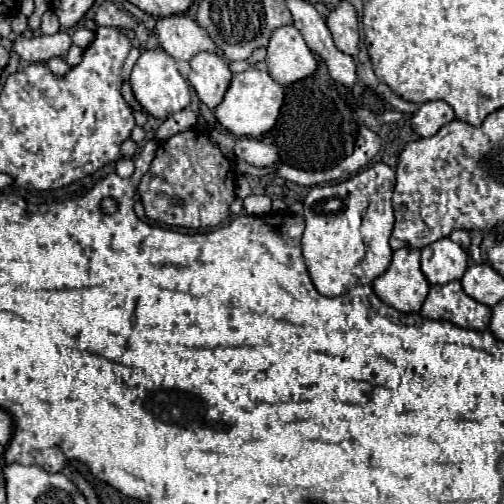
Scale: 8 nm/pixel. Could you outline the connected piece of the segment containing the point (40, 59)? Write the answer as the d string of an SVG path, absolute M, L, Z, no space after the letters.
M58 31L56 35L38 35L32 39L18 37L14 51L28 63L48 63L54 57L66 57L70 49L70 35Z

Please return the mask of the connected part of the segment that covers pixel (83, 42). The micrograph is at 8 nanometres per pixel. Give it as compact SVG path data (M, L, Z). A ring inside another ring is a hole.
M80 27L80 29L76 29L74 31L74 35L72 35L72 43L74 45L78 45L78 47L82 47L82 49L86 49L86 45L90 45L90 41L94 39L94 33L92 31L88 31L86 27Z

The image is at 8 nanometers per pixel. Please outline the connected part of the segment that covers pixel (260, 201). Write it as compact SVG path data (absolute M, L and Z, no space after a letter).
M248 195L248 197L242 201L242 205L244 205L244 211L246 211L248 215L264 215L264 213L270 211L272 201L270 201L270 197Z

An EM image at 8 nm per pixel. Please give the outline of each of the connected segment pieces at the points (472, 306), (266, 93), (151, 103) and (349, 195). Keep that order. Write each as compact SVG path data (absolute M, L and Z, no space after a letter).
M460 281L432 285L420 315L428 319L444 319L462 329L488 329L490 323L490 307L466 295Z
M250 67L244 73L236 73L232 77L224 101L214 109L214 115L236 137L262 137L276 125L282 101L284 101L284 87L278 85L268 75L268 71Z
M146 49L140 59L136 61L132 75L130 75L130 85L134 91L134 97L138 103L154 117L158 119L168 119L170 115L182 111L184 107L190 105L190 85L188 81L180 75L176 69L176 61L162 49Z
M376 163L352 179L336 183L336 185L318 185L312 187L304 199L304 219L306 229L302 235L302 251L308 265L308 273L318 293L326 297L338 297L348 293L358 285L370 285L376 277L380 277L392 261L390 235L394 227L394 211L392 211L392 191L394 191L396 173L386 163Z

